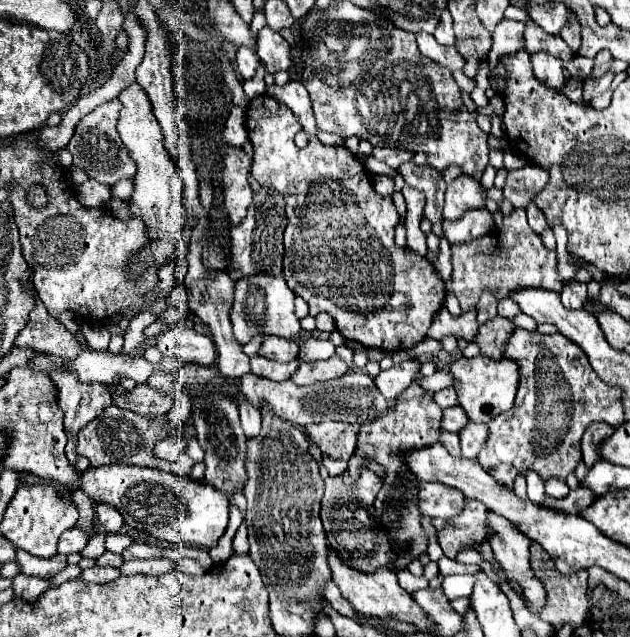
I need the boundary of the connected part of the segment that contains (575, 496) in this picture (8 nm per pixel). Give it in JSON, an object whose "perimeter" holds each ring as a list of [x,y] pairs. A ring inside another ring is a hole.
{"perimeter":[[[576,489],[576,491],[570,491],[568,497],[564,499],[554,499],[550,495],[546,495],[546,503],[552,505],[552,507],[558,507],[562,511],[568,511],[568,513],[580,513],[586,505],[590,505],[594,501],[594,493],[590,493],[588,489]]]}

